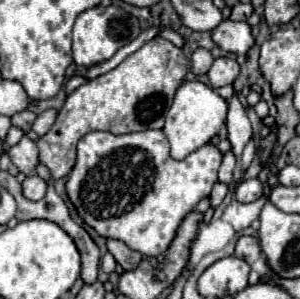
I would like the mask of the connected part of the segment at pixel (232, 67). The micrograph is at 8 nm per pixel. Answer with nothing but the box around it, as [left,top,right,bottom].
[207,58,239,88]

